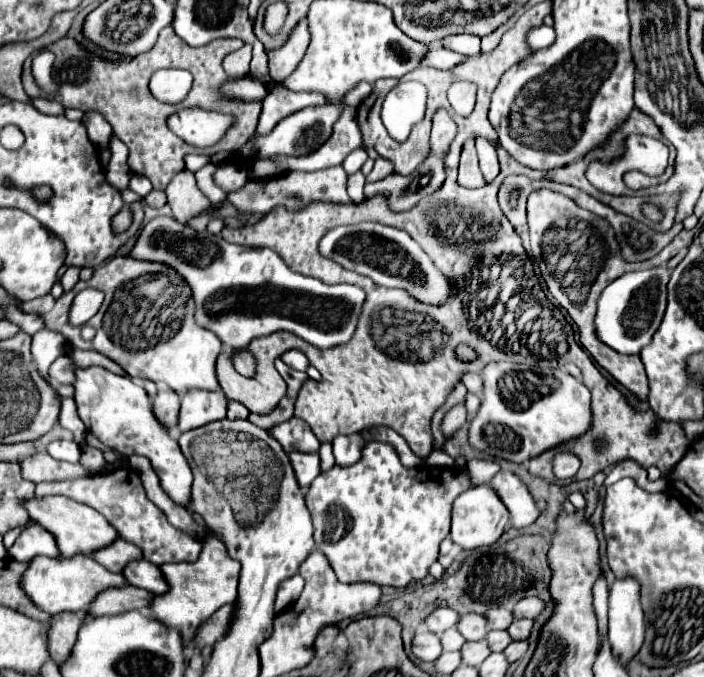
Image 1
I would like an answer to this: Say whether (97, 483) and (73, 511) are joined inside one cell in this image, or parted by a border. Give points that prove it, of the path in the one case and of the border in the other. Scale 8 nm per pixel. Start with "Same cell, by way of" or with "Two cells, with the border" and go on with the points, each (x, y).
Two cells, with the border (35, 495), (62, 495), (76, 502), (87, 504), (106, 517), (106, 520), (113, 525), (119, 537)

